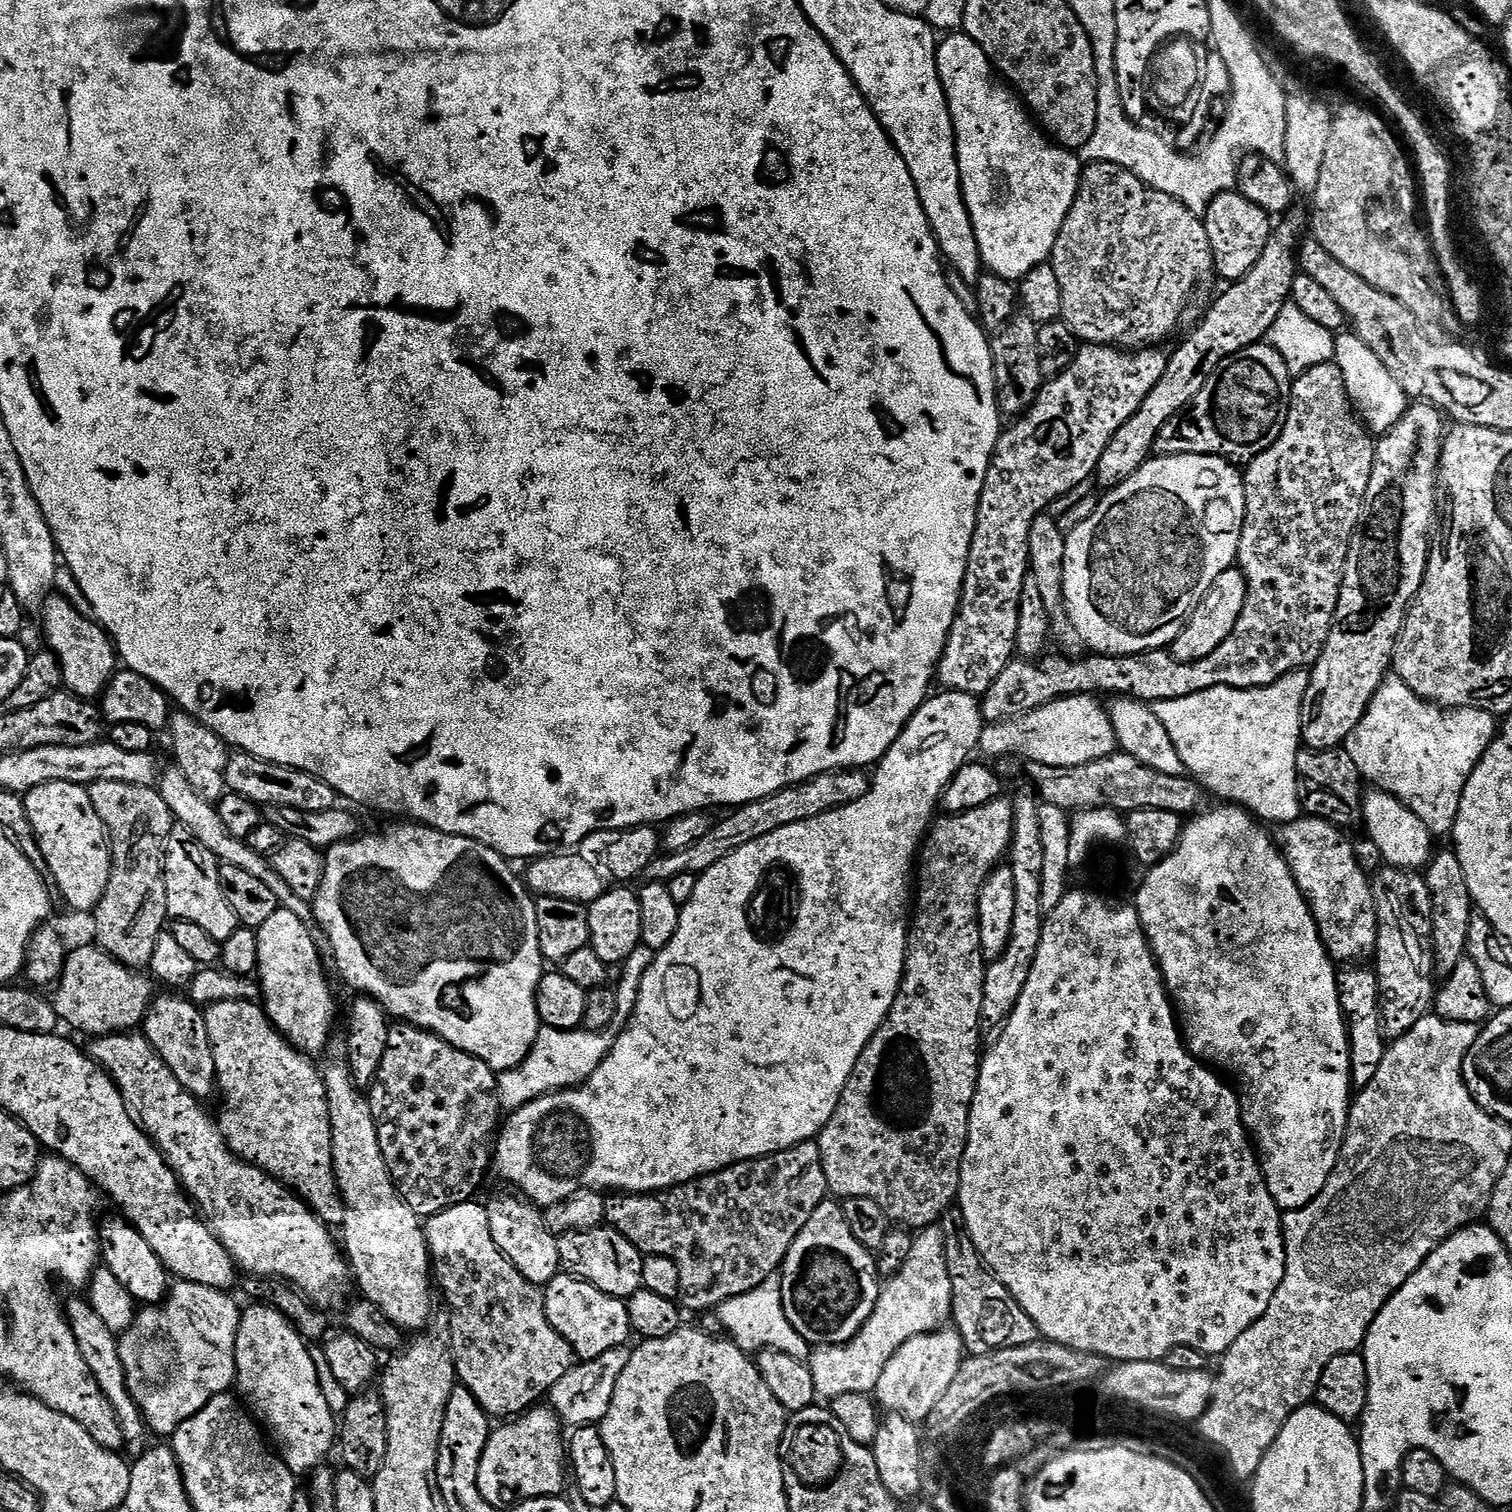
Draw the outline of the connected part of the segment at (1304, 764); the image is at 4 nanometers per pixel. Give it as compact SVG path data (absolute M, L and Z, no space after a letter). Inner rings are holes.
M1343 747L1331 748L1325 752L1302 750L1298 754L1296 777L1300 806L1307 815L1329 820L1344 830L1361 823L1360 799L1364 796L1365 785L1358 766L1354 766L1354 758L1350 758Z

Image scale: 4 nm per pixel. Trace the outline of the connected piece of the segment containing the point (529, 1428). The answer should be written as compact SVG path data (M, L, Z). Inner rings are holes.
M536 1406L531 1410L509 1419L501 1428L493 1427L488 1433L488 1441L484 1449L480 1451L480 1461L476 1469L478 1478L476 1485L486 1498L498 1510L511 1509L520 1503L521 1500L533 1500L543 1496L560 1496L564 1491L564 1456L566 1460L566 1444L560 1441L562 1426L556 1418L555 1412L544 1406Z

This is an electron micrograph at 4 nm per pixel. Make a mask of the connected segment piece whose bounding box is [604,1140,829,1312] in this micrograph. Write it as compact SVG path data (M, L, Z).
M807 1140L804 1144L796 1144L793 1148L787 1148L784 1152L776 1152L773 1156L759 1156L756 1160L747 1160L741 1164L731 1164L728 1168L723 1168L721 1172L714 1172L711 1176L700 1176L697 1180L692 1180L688 1184L679 1184L676 1188L670 1188L663 1192L651 1194L608 1194L604 1196L604 1219L607 1227L618 1230L622 1238L634 1242L634 1246L647 1256L665 1256L674 1262L678 1268L678 1278L680 1279L679 1303L692 1312L704 1312L707 1308L719 1309L722 1302L726 1302L735 1296L741 1296L747 1292L754 1292L759 1284L766 1282L771 1276L777 1275L778 1269L783 1265L786 1254L798 1238L802 1226L810 1222L810 1214L818 1210L818 1206L823 1204L829 1195L826 1174L820 1165L820 1145L816 1140Z

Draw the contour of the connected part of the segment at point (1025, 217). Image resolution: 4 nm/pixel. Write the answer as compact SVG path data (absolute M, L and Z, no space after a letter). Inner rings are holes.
M956 30L953 36L945 40L943 37L937 43L936 65L954 122L960 185L978 238L980 263L994 275L1018 282L1030 274L1034 266L1049 263L1062 222L1066 222L1066 214L1070 214L1070 206L1074 206L1082 160L1080 164L1075 151L1061 148L1041 131L1021 97L998 79L998 73L982 46L975 44L963 31Z

